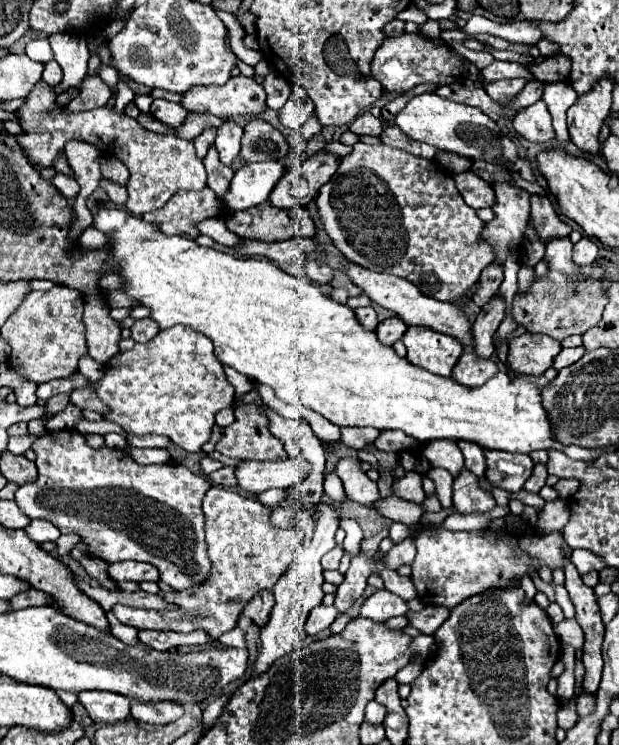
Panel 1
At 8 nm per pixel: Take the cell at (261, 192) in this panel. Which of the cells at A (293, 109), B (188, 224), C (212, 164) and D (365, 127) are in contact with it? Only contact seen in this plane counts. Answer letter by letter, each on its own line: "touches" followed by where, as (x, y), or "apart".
A: apart
B: touches (221, 206)
C: touches (228, 185)
D: apart

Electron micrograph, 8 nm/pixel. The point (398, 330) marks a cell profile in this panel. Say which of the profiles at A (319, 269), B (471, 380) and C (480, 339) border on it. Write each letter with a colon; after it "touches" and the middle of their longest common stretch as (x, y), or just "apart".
A: apart
B: apart
C: apart

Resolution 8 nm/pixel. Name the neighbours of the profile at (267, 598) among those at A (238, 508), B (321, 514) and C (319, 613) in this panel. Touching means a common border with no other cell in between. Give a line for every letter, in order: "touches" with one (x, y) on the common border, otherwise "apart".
A: touches (253, 597)
B: touches (272, 608)
C: apart

